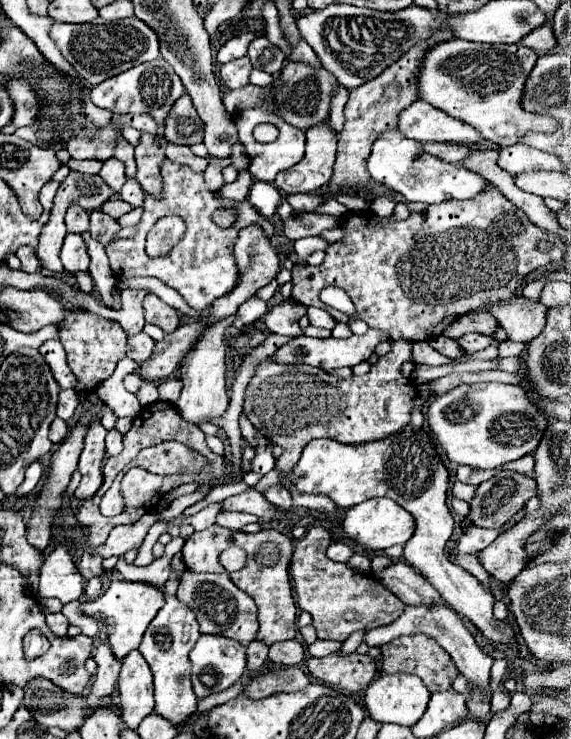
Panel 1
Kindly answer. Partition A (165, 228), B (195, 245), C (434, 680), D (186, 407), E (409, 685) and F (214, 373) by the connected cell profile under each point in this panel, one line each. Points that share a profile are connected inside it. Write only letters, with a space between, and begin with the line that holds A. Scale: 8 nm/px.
A
B
C
D F
E

